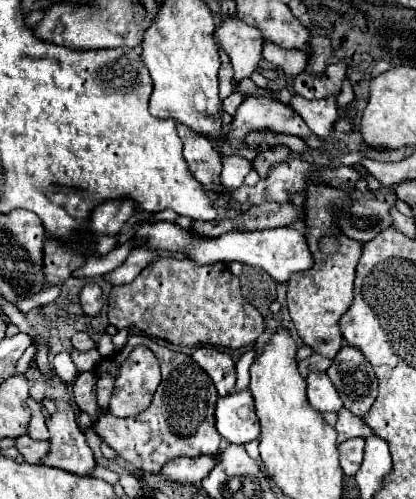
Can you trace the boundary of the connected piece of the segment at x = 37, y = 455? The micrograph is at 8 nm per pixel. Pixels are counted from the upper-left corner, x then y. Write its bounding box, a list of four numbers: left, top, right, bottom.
[16,435,50,463]

